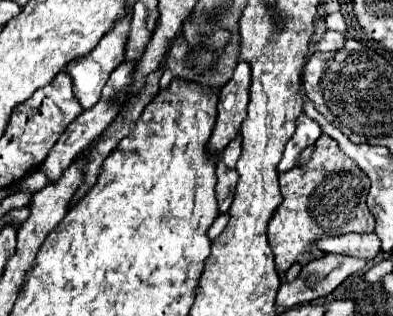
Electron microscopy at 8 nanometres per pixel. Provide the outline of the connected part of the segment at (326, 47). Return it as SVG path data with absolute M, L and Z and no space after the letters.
M325 33L321 43L319 43L319 51L333 51L333 49L341 49L343 45L343 37L339 33Z

